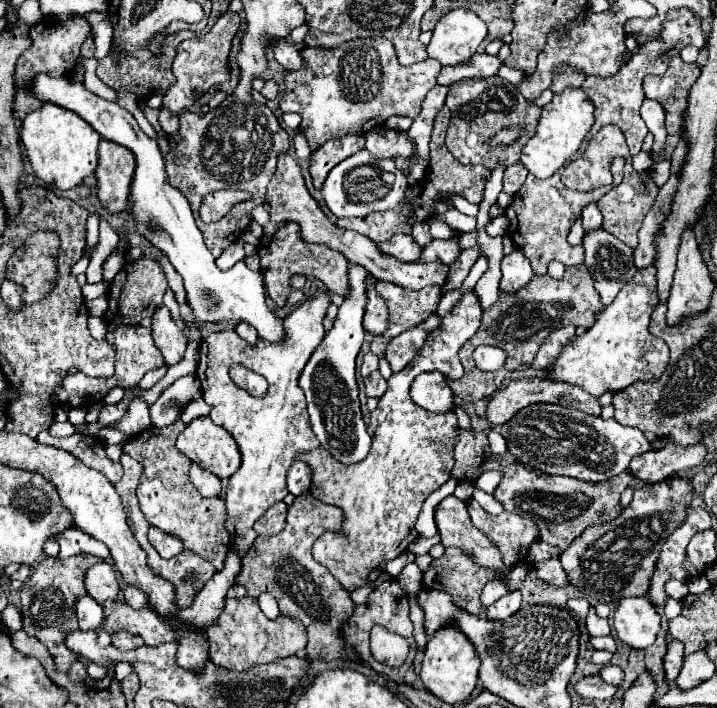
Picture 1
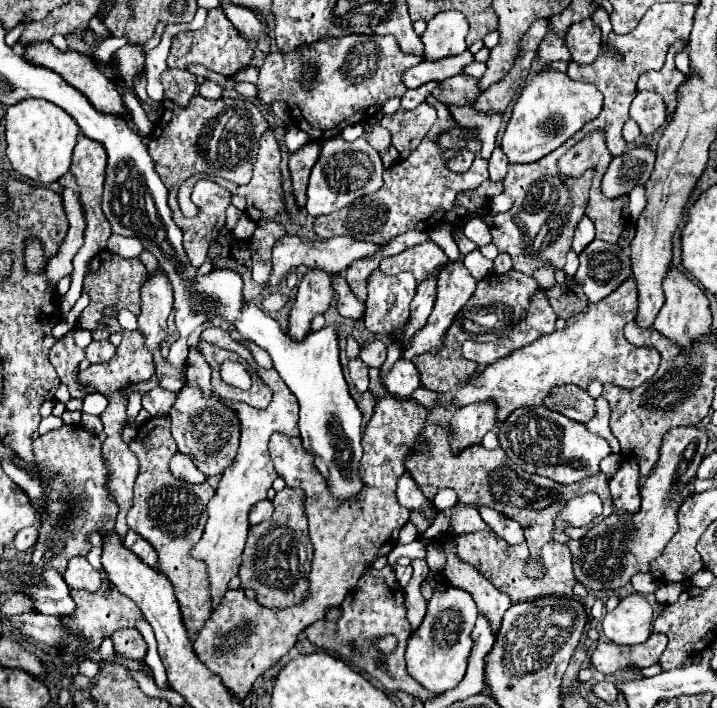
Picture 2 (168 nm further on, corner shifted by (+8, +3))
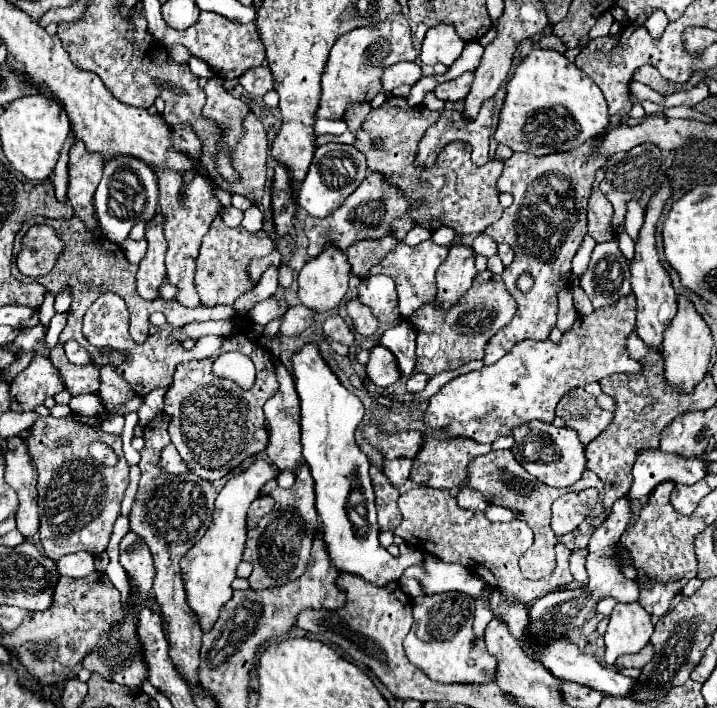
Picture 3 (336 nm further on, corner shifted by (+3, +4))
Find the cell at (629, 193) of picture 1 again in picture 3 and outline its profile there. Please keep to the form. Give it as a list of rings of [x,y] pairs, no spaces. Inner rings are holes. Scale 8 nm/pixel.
[[[599,168],[595,182],[593,182],[593,194],[589,198],[589,206],[587,206],[587,216],[589,216],[589,234],[597,240],[597,242],[607,242],[607,240],[615,240],[615,232],[613,232],[613,206],[611,202],[603,196],[603,192],[599,190],[599,182],[603,180],[605,170]]]

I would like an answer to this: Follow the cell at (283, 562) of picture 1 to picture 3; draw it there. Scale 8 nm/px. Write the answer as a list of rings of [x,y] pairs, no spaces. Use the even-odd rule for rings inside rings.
[[[301,464],[295,476],[295,484],[289,490],[277,488],[271,492],[271,496],[275,500],[275,506],[267,516],[261,518],[261,524],[249,530],[243,554],[243,558],[253,566],[253,572],[249,576],[249,584],[253,590],[275,588],[301,578],[309,562],[315,530],[319,526],[315,510],[315,484],[305,464]]]

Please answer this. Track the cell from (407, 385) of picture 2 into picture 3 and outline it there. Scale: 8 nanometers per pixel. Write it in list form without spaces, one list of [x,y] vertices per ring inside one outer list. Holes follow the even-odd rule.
[[[385,346],[371,348],[371,358],[367,362],[367,378],[383,388],[401,380],[397,360],[389,348]]]

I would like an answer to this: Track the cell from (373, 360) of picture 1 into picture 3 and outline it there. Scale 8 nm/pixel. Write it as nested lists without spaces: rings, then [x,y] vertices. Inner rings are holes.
[[[329,316],[323,324],[323,332],[333,340],[333,342],[341,342],[345,346],[353,346],[355,342],[355,334],[349,328],[349,324],[341,318],[341,316]]]

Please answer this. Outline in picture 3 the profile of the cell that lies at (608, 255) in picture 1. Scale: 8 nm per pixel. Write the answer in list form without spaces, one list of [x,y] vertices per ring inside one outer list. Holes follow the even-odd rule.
[[[601,242],[595,246],[589,268],[581,276],[581,288],[587,292],[593,308],[603,308],[631,294],[629,278],[629,262],[617,242]]]

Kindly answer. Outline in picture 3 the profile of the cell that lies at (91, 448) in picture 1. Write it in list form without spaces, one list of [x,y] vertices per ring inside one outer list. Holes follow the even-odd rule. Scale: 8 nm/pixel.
[[[71,414],[67,418],[39,418],[33,424],[33,436],[29,436],[25,442],[29,446],[29,454],[37,466],[37,488],[39,488],[39,520],[41,520],[41,544],[47,558],[57,562],[61,556],[73,554],[73,552],[89,552],[89,554],[101,554],[107,548],[113,522],[119,516],[123,494],[129,486],[129,464],[123,456],[121,440],[119,440],[119,462],[115,466],[99,466],[89,454],[89,444],[95,440],[103,440],[103,432],[99,430],[101,418],[85,418]]]

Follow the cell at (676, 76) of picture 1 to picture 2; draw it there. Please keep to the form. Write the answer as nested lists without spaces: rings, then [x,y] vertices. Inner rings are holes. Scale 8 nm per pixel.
[[[670,71],[670,73],[644,73],[638,79],[638,89],[640,91],[656,91],[664,97],[668,113],[674,113],[676,109],[676,91],[684,83],[684,75],[680,71]]]

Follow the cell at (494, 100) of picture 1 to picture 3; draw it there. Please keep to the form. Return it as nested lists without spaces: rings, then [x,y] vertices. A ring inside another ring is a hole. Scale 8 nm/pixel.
[[[465,72],[455,80],[439,84],[433,92],[441,100],[465,100],[465,96],[471,90],[471,82],[473,82],[473,72]]]

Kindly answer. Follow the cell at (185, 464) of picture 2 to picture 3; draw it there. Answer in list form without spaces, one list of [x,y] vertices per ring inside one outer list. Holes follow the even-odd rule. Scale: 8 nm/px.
[[[169,444],[163,452],[161,452],[161,464],[159,464],[165,472],[171,472],[171,474],[187,474],[189,472],[189,466],[181,460],[179,452],[175,450],[173,444]]]

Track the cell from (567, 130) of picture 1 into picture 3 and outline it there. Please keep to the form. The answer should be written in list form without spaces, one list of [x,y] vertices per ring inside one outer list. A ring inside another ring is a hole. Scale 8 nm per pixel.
[[[533,50],[507,82],[507,98],[493,138],[513,152],[547,156],[567,152],[609,126],[607,102],[597,84],[555,50]]]

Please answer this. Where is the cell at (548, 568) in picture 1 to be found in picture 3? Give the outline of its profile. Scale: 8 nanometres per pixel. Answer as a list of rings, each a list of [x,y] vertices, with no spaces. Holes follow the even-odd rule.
[[[429,486],[413,488],[399,496],[399,510],[403,514],[401,526],[395,528],[395,534],[401,536],[405,542],[417,546],[419,550],[425,550],[437,558],[441,558],[447,564],[461,564],[467,568],[475,568],[475,572],[493,588],[499,588],[505,596],[525,600],[525,604],[533,604],[533,600],[545,596],[547,592],[565,590],[573,576],[569,569],[571,550],[557,544],[557,568],[555,572],[539,582],[529,582],[521,576],[517,558],[525,552],[525,548],[531,546],[531,528],[521,522],[513,520],[507,524],[489,522],[483,512],[469,512],[457,506],[455,498],[449,494],[449,490],[437,490]]]

